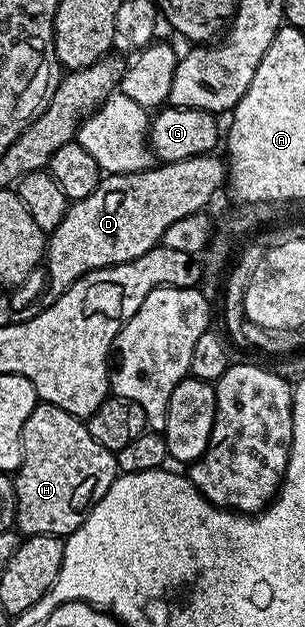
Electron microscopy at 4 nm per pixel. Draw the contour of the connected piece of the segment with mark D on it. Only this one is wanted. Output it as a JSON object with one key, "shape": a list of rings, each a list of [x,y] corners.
{"shape":[[[217,154],[192,156],[186,160],[171,160],[158,163],[152,168],[141,172],[114,172],[106,175],[87,194],[87,198],[70,203],[67,214],[63,214],[63,222],[54,232],[48,233],[45,246],[43,268],[49,271],[50,297],[56,298],[64,294],[76,280],[91,270],[119,266],[123,262],[131,262],[152,248],[161,244],[167,226],[196,212],[205,212],[212,202],[213,195],[224,189],[227,184],[227,164]]]}

